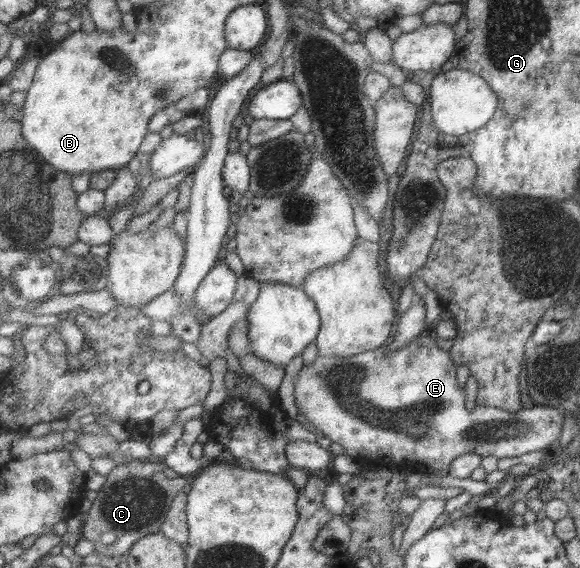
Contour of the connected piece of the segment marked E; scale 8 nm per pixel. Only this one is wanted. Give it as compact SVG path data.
M431 332L424 333L418 338L415 338L410 344L403 346L400 350L396 350L390 356L386 356L387 346L377 348L357 354L349 357L323 357L317 356L315 362L311 365L304 365L299 372L297 383L295 384L295 403L297 409L303 417L306 417L308 421L313 423L317 427L318 431L323 432L327 438L332 442L341 444L347 455L353 457L363 456L363 458L369 458L373 460L374 464L378 466L385 466L390 464L398 464L406 471L411 473L419 473L422 476L431 476L433 472L439 472L439 470L445 470L449 472L451 468L451 462L459 456L463 456L467 453L475 453L484 456L496 456L500 458L509 458L514 456L521 456L527 452L533 452L537 450L550 451L553 444L561 435L563 427L563 412L557 410L556 407L545 407L543 405L535 405L533 408L522 409L518 412L511 413L510 411L501 410L495 407L481 407L476 406L474 410L467 410L465 405L466 391L464 388L460 388L457 382L457 366L453 363L453 359L450 358L449 352L441 350L437 344L437 338L435 338Z

